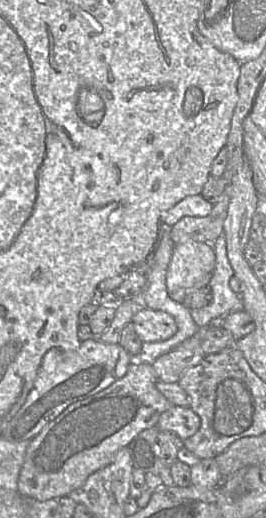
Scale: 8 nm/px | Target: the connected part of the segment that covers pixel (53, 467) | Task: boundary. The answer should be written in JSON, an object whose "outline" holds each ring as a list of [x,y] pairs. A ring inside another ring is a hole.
{"outline":[[[132,358],[122,378],[95,395],[67,407],[29,441],[19,473],[17,491],[38,501],[46,501],[67,496],[83,486],[91,474],[112,463],[116,453],[121,448],[127,447],[139,433],[156,426],[160,415],[173,406],[156,388],[157,381],[152,365]]]}

